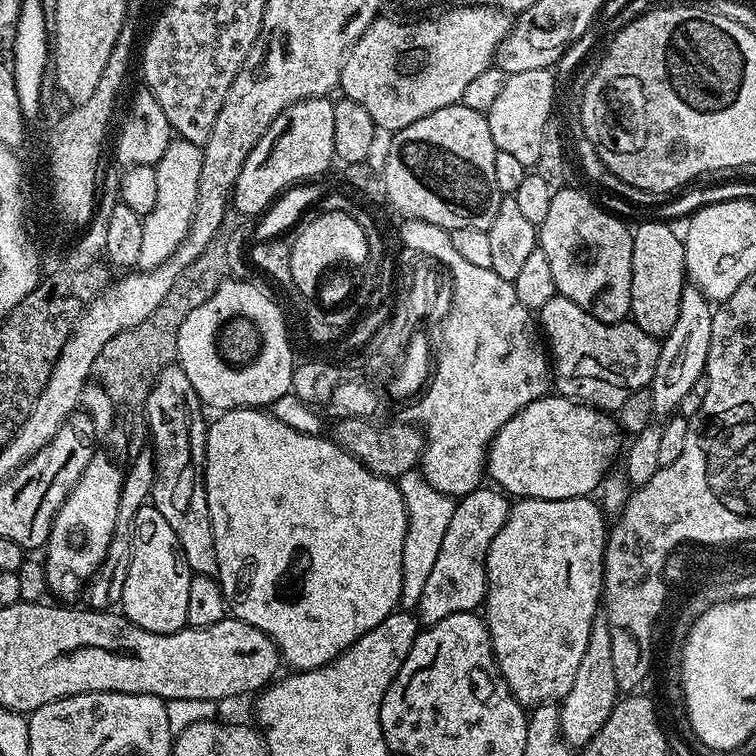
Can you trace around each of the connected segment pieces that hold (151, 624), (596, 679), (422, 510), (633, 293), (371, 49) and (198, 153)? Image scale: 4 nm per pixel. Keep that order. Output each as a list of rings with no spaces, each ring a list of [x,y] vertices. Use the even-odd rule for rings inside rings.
[[[151,502],[144,504],[138,514],[134,514],[130,570],[126,574],[126,586],[122,586],[119,611],[142,630],[150,630],[154,634],[176,632],[188,623],[186,606],[190,599],[193,575],[166,518],[158,514]]]
[[[597,618],[590,630],[590,642],[586,642],[586,654],[582,654],[582,663],[578,665],[578,674],[574,674],[574,686],[559,701],[560,710],[560,734],[564,737],[564,743],[573,749],[579,750],[588,744],[602,730],[606,718],[610,718],[612,708],[618,699],[618,689],[614,678],[614,658],[610,655],[610,626],[607,619]]]
[[[413,470],[400,476],[396,482],[407,510],[407,534],[403,540],[403,586],[400,591],[399,607],[403,611],[415,611],[421,600],[422,589],[430,575],[431,567],[438,558],[442,538],[456,509],[455,499],[434,490],[419,471]]]
[[[648,220],[632,228],[632,277],[630,278],[631,323],[643,332],[663,338],[674,330],[682,306],[682,290],[686,283],[684,241],[660,220]]]
[[[495,6],[453,8],[436,16],[433,20],[416,20],[407,24],[404,20],[384,20],[377,18],[358,42],[349,48],[348,56],[342,66],[339,91],[347,99],[358,102],[370,114],[377,129],[388,131],[388,134],[401,132],[410,122],[418,122],[418,118],[426,118],[434,110],[442,110],[451,104],[463,101],[466,85],[482,74],[482,70],[493,67],[498,46],[506,38],[510,27],[509,13],[501,12]]]
[[[176,138],[170,146],[166,146],[166,154],[162,154],[160,161],[154,165],[158,178],[158,202],[154,202],[154,210],[143,217],[142,251],[138,253],[137,269],[157,268],[178,248],[182,238],[186,238],[198,202],[198,178],[202,175],[203,153],[201,145]]]

